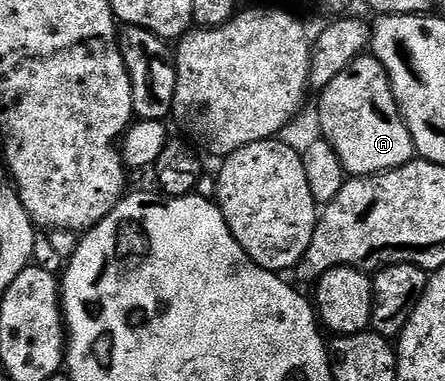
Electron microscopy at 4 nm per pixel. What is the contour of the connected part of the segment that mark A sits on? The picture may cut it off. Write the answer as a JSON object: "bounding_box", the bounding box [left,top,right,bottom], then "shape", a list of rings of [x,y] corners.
{"bounding_box":[320,56,414,175],"shape":[[[360,56],[349,64],[348,70],[336,74],[332,83],[324,90],[320,98],[320,130],[322,138],[332,146],[333,152],[349,175],[375,175],[385,171],[398,170],[411,162],[408,154],[414,150],[412,134],[404,122],[397,122],[400,110],[396,107],[396,97],[392,95],[392,85],[388,82],[388,73],[374,56]]]}

